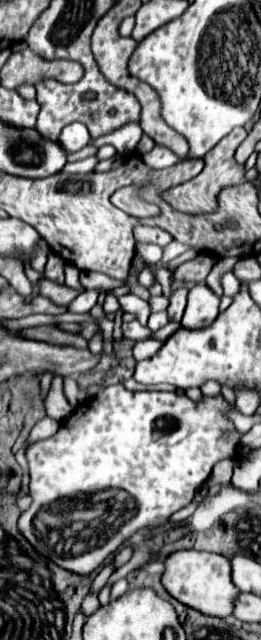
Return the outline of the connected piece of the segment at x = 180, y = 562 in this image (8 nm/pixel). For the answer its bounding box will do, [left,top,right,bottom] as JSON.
[162,551,240,617]

